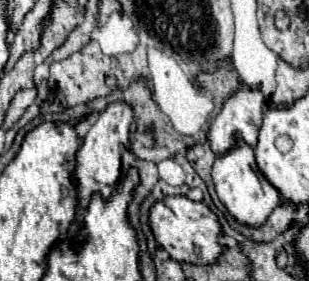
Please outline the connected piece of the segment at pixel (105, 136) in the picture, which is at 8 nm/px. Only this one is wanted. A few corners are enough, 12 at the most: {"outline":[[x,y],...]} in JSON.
{"outline":[[110,103],[76,155],[78,205],[112,195],[134,111]]}

